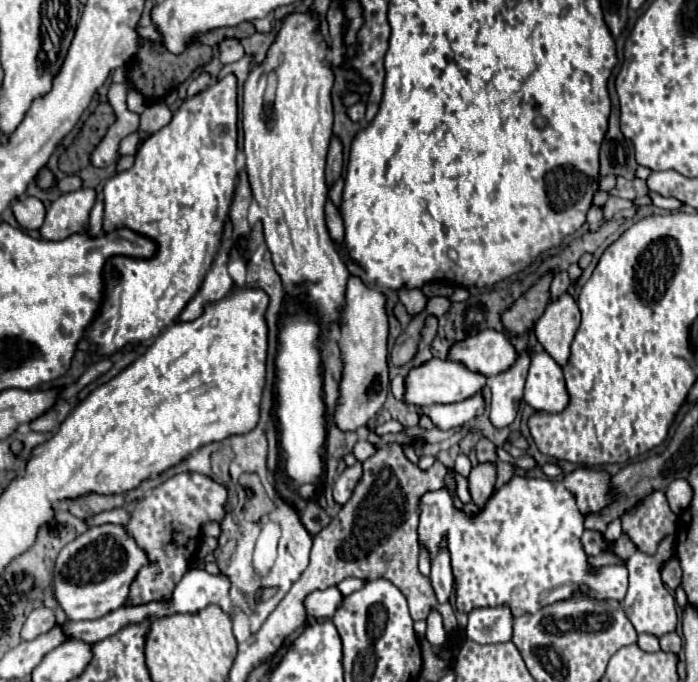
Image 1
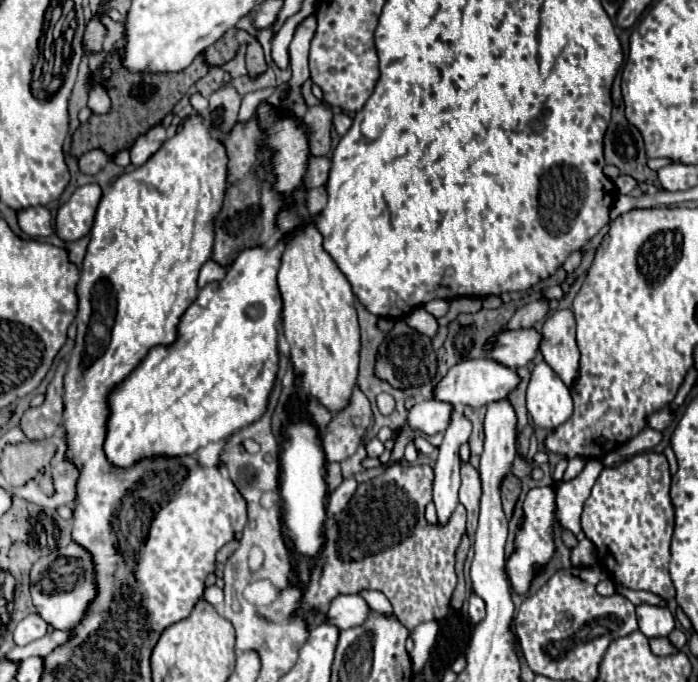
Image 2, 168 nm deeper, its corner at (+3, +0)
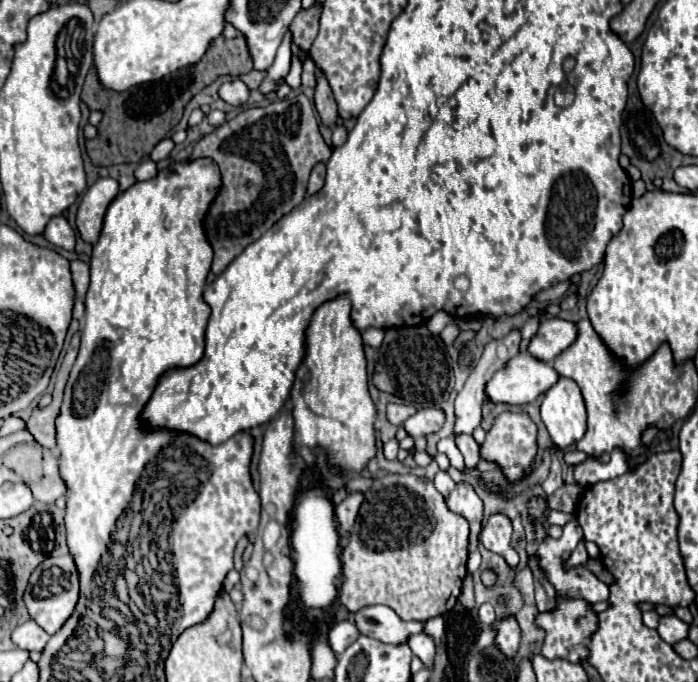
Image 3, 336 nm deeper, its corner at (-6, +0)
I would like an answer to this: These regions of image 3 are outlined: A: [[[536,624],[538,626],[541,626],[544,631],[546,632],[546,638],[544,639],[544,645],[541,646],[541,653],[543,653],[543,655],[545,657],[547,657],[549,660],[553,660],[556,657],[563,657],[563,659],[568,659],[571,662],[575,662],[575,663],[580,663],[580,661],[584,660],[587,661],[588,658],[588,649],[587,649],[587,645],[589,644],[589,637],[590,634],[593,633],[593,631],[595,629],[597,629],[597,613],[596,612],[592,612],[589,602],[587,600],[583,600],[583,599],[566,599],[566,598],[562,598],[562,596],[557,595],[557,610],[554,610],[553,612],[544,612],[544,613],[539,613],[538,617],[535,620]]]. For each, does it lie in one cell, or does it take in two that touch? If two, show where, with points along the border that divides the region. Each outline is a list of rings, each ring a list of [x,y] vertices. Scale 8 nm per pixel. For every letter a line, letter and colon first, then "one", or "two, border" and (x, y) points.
A: one

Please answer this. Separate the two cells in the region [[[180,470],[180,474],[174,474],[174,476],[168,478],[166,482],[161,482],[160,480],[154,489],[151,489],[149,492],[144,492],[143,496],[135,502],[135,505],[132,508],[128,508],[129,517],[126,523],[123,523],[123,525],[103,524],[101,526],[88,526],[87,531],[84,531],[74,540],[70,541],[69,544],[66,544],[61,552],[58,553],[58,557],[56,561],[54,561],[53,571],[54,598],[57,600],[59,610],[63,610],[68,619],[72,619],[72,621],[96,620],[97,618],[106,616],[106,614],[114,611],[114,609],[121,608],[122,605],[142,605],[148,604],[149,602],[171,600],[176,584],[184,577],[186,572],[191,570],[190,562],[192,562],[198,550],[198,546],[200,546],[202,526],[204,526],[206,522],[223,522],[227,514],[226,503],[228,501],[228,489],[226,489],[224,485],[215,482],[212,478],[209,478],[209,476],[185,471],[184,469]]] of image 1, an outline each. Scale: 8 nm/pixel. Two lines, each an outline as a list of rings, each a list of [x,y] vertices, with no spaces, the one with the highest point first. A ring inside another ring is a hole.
[[[180,469],[180,474],[174,474],[166,482],[158,482],[154,489],[144,492],[132,508],[128,508],[129,517],[123,527],[127,536],[145,552],[149,564],[140,568],[133,583],[130,583],[129,599],[123,606],[142,605],[149,602],[171,600],[172,593],[178,581],[191,570],[190,562],[196,555],[200,546],[201,528],[206,522],[223,522],[226,518],[226,503],[228,501],[228,489],[219,482],[215,482],[209,476],[196,472]]]
[[[123,525],[88,526],[58,553],[54,561],[54,598],[72,621],[96,620],[129,599],[130,583],[149,564],[146,554],[129,538]]]

